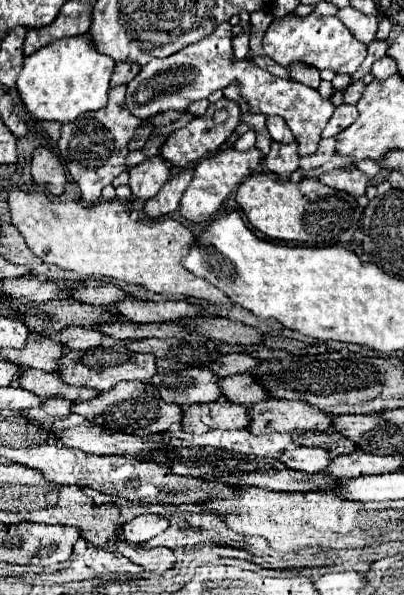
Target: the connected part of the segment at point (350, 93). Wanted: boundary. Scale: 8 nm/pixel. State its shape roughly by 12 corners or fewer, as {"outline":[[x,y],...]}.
{"outline":[[353,81],[343,93],[343,101],[355,105],[361,97],[363,81]]}

